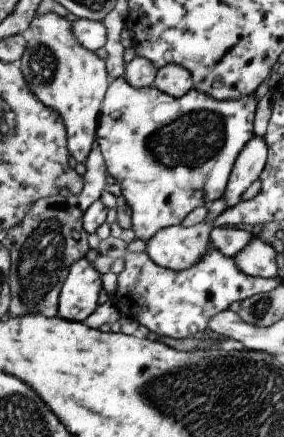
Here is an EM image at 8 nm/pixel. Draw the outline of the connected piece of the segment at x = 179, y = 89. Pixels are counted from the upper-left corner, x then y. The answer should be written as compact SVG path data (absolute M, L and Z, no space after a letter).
M166 64L158 68L155 73L153 86L170 97L182 97L192 87L192 75L176 64Z

